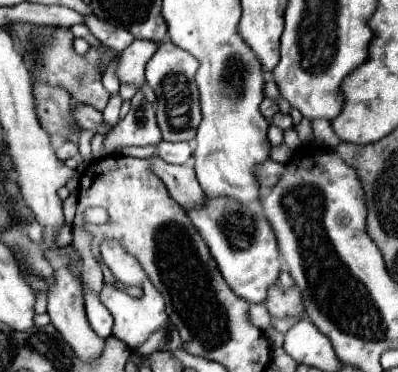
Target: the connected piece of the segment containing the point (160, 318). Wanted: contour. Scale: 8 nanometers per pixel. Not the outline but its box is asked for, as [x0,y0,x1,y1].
[99,285,167,349]

